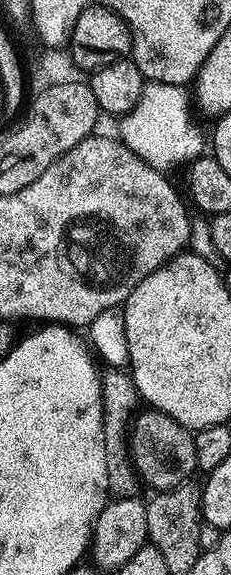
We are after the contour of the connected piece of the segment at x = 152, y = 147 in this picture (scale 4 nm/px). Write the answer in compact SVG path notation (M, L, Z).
M145 81L138 104L119 119L118 137L126 148L130 148L130 152L146 160L146 164L156 170L169 172L175 166L187 167L206 150L205 135L203 138L199 128L192 123L190 112L190 94L185 87Z

